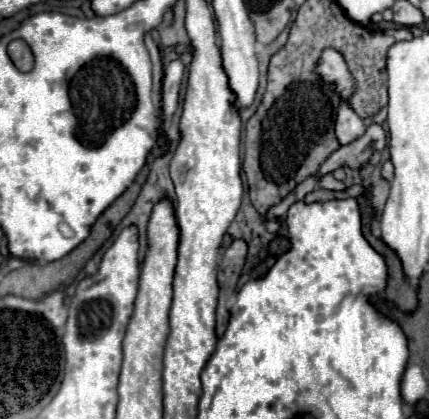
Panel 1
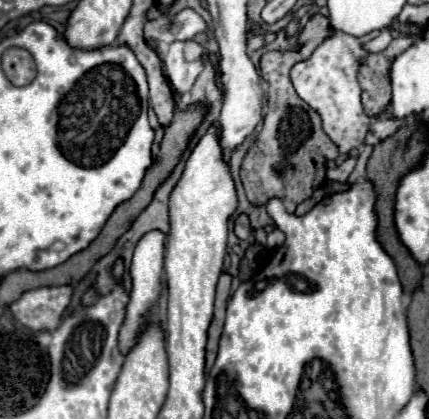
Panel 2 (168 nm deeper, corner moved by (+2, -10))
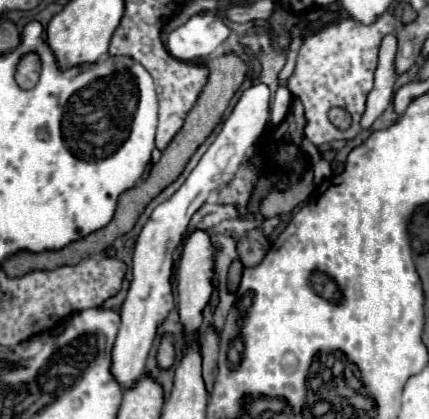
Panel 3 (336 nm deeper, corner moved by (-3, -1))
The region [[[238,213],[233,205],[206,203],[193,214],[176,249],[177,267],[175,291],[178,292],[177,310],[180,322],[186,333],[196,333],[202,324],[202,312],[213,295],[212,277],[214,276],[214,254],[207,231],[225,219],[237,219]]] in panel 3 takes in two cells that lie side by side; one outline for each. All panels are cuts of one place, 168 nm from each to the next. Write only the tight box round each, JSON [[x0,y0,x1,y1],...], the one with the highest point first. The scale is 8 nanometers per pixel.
[[176,203,238,257],[175,230,214,333]]

